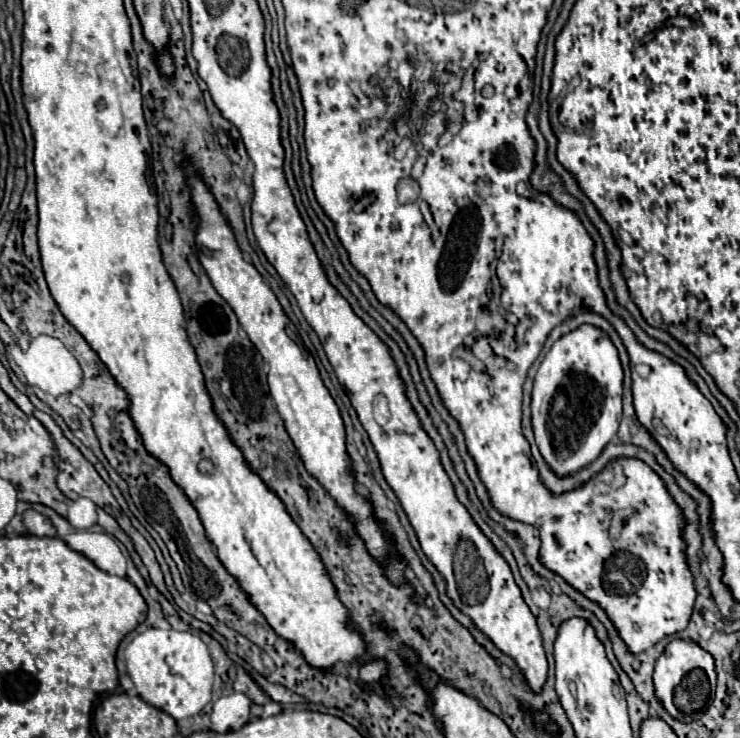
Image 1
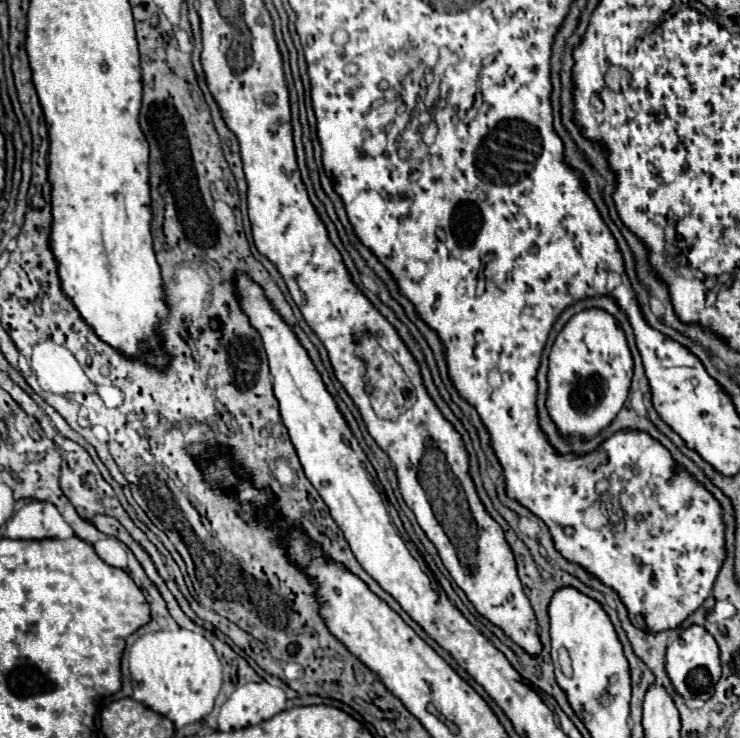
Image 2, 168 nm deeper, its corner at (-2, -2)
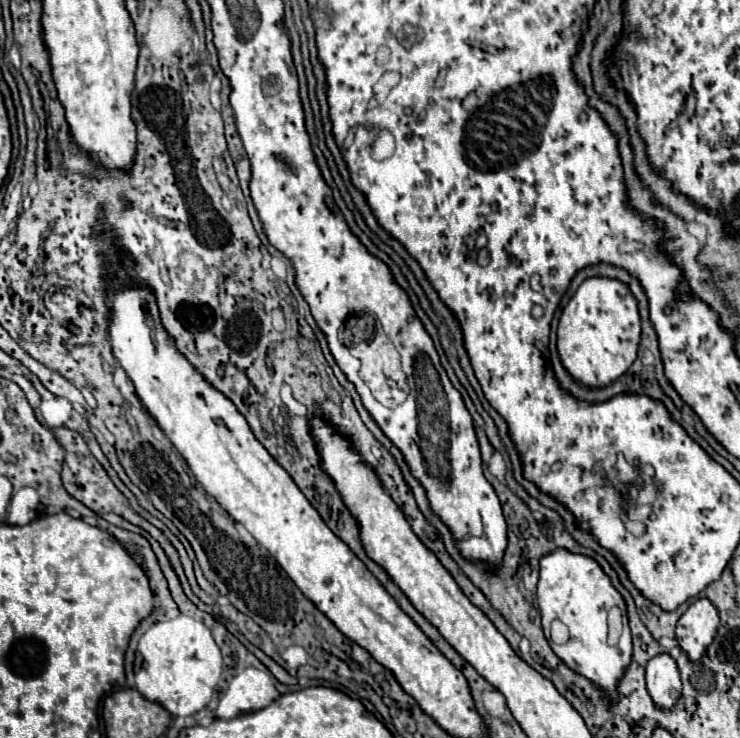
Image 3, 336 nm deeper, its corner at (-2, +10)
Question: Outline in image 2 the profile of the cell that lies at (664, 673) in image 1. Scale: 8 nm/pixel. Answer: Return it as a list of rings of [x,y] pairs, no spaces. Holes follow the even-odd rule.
[[[693,624],[689,628],[685,628],[679,636],[677,642],[673,642],[669,648],[667,648],[667,674],[671,678],[671,682],[675,684],[677,692],[685,698],[685,700],[691,700],[691,698],[707,698],[707,692],[701,692],[701,690],[691,690],[691,686],[687,684],[687,676],[693,672],[693,670],[705,670],[707,672],[707,684],[715,684],[721,676],[721,668],[719,668],[719,648],[717,648],[717,642],[715,638],[707,632],[705,626],[699,626],[699,624]]]

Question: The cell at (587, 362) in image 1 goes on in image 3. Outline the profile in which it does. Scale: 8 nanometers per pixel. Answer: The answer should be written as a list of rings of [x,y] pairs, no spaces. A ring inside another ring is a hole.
[[[587,278],[563,308],[557,328],[557,350],[569,376],[587,388],[605,388],[623,376],[637,358],[641,322],[637,302],[625,284],[609,278]]]

